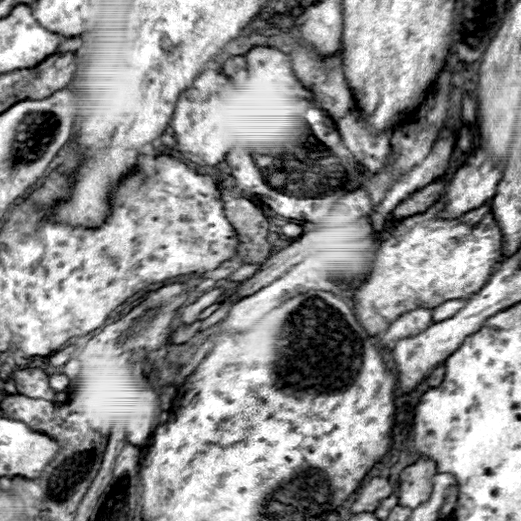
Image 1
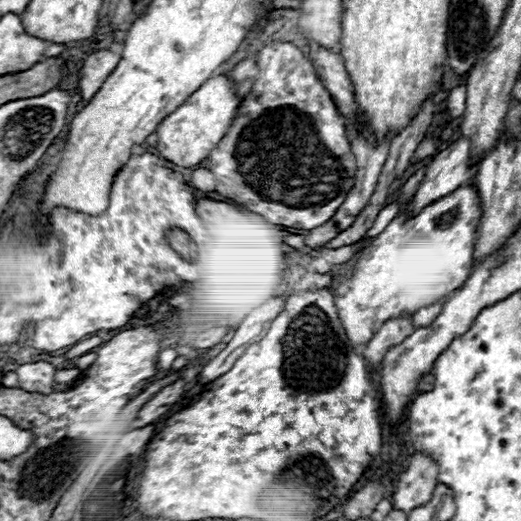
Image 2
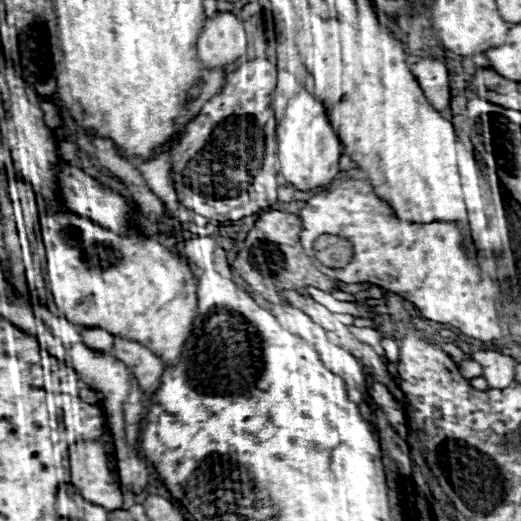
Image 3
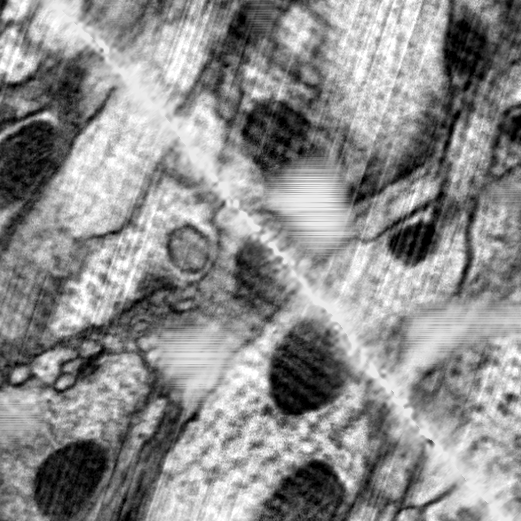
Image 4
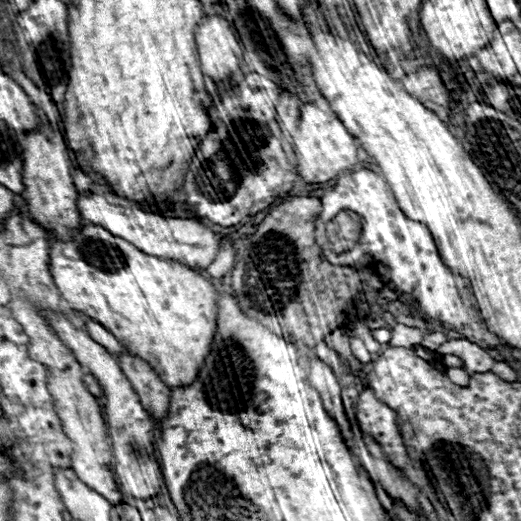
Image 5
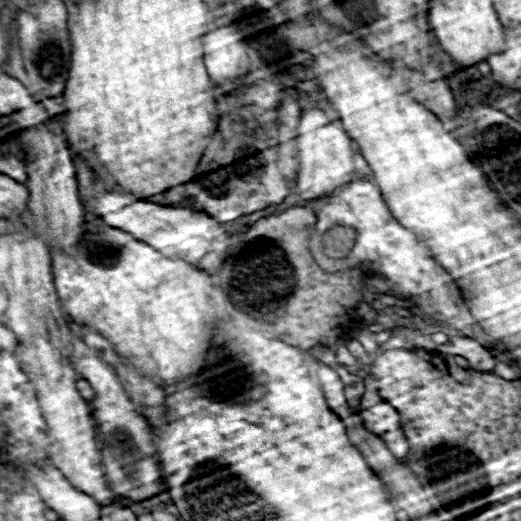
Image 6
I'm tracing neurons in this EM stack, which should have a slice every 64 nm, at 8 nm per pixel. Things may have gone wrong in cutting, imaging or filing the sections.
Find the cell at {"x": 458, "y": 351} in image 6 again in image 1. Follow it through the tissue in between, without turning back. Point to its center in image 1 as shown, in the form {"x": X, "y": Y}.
{"x": 34, "y": 383}

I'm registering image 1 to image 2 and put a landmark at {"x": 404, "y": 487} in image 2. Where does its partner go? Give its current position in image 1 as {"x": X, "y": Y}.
{"x": 409, "y": 483}

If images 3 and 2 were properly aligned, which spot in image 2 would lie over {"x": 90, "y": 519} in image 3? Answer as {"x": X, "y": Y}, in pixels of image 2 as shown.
{"x": 424, "y": 520}

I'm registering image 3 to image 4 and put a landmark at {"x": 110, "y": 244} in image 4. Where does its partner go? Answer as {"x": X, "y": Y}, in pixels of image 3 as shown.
{"x": 417, "y": 234}

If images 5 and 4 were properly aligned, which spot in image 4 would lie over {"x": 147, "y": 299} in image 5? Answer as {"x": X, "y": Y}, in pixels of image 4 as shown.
{"x": 375, "y": 287}

